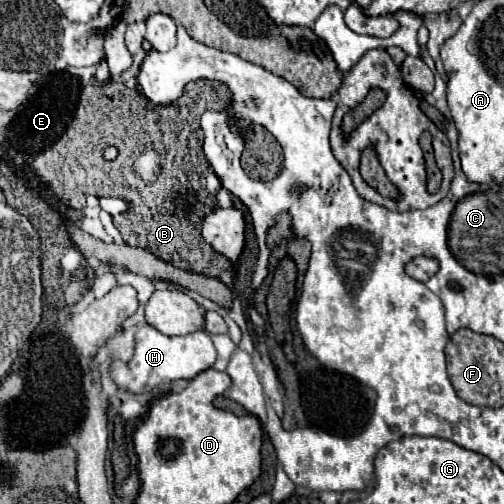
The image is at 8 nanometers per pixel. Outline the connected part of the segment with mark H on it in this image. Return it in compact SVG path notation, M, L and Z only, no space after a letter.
M141 325L135 331L133 357L125 361L115 361L111 365L111 379L119 389L129 393L147 393L153 389L165 391L165 387L175 379L193 379L201 371L215 363L215 347L207 331L193 331L179 337L169 337L159 333L151 325Z

